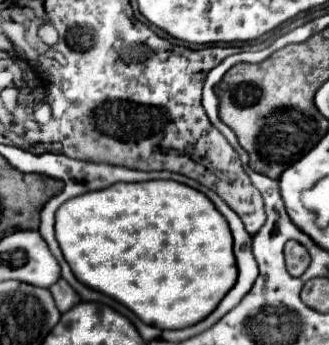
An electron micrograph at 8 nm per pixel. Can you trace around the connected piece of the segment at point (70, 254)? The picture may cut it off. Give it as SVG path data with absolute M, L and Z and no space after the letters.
M177 181L115 183L113 187L69 199L57 211L55 237L73 275L83 285L113 297L129 307L145 325L157 329L185 329L203 321L237 279L227 221L201 191Z

